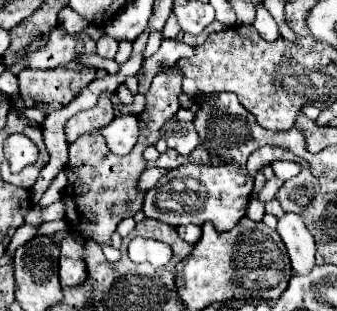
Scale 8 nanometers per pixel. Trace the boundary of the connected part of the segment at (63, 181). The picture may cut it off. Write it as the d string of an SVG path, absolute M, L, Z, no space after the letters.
M65 170L59 172L55 180L51 183L51 186L47 189L42 196L39 205L41 208L45 208L50 204L60 200L63 197L64 189L67 186L67 173Z

